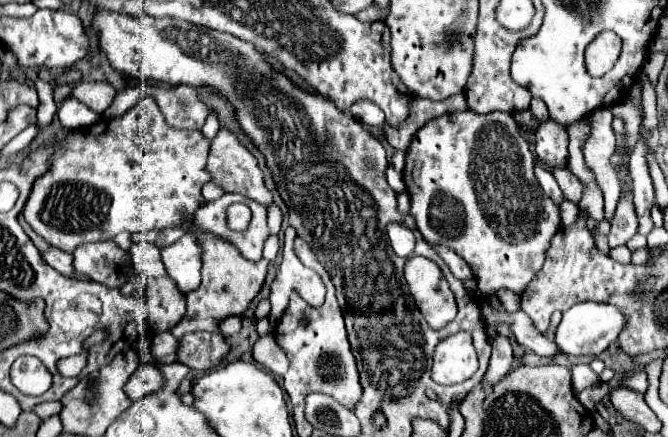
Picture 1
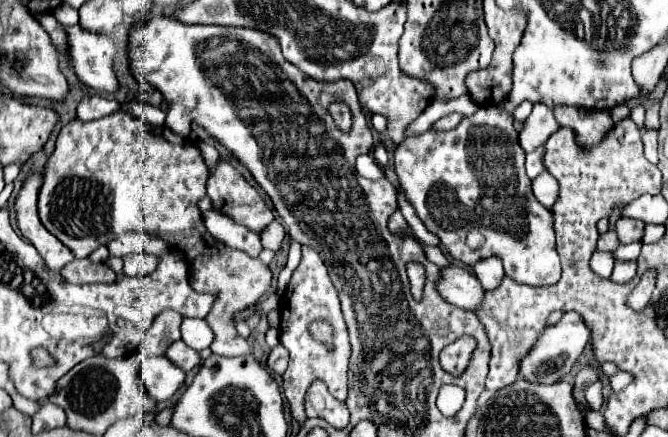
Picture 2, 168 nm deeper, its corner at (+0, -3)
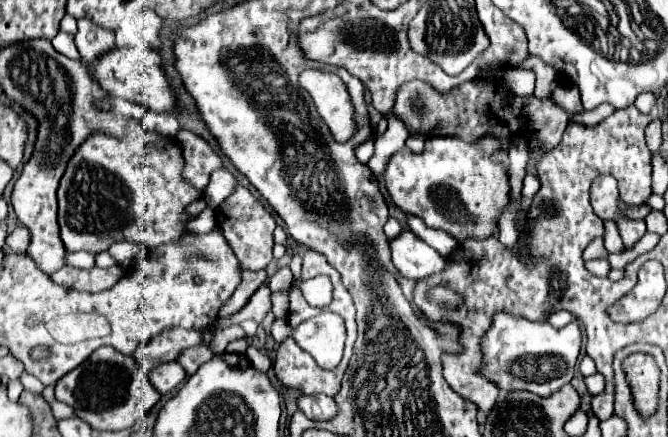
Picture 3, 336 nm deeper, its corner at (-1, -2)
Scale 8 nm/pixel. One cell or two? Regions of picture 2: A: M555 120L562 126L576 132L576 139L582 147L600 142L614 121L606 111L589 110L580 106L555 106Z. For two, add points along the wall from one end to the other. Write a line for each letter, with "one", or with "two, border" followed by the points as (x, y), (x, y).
A: one

